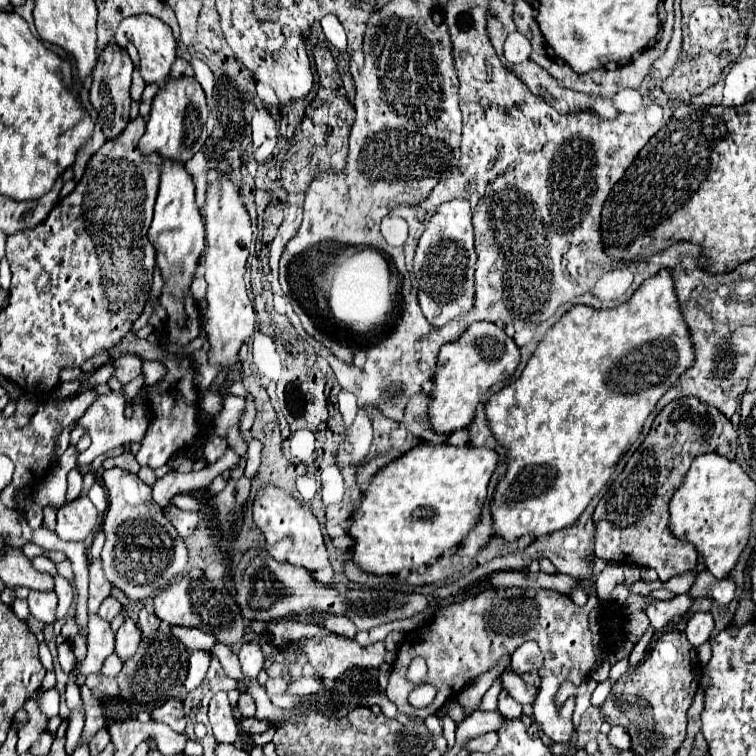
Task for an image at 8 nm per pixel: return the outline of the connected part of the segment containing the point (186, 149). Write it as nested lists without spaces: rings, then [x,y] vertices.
[[[186,76],[168,80],[152,102],[152,112],[148,118],[146,132],[140,138],[140,150],[144,156],[156,152],[166,160],[186,164],[208,140],[206,122],[208,122],[208,106],[202,86],[194,78]]]

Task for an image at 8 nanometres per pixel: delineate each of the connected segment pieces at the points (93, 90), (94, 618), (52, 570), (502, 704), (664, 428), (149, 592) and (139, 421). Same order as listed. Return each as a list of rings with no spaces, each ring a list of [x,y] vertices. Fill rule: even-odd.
[[[108,46],[98,60],[98,66],[94,68],[92,86],[90,86],[90,104],[98,112],[98,120],[102,124],[102,132],[104,132],[106,140],[116,138],[130,120],[128,114],[130,114],[132,100],[130,100],[128,90],[132,84],[132,70],[134,70],[134,64],[132,64],[128,52],[118,46]]]
[[[88,614],[88,656],[72,673],[76,676],[100,672],[106,656],[114,652],[114,632],[110,622],[102,620],[98,614]]]
[[[36,556],[32,559],[32,564],[36,570],[42,570],[42,572],[48,572],[48,574],[56,576],[56,564],[54,564],[50,558],[46,558],[46,556]]]
[[[502,690],[498,696],[498,712],[504,718],[520,718],[522,704],[514,702],[514,698],[510,698],[510,694],[506,694],[506,690]]]
[[[678,398],[666,404],[652,422],[640,448],[630,456],[620,476],[610,484],[598,502],[592,520],[596,524],[594,552],[598,558],[616,564],[636,564],[658,572],[662,582],[694,570],[698,554],[692,544],[674,538],[668,530],[668,502],[682,484],[690,462],[706,452],[734,460],[738,434],[732,422],[714,406],[698,398]]]
[[[110,468],[104,472],[102,482],[108,492],[108,510],[104,516],[106,544],[102,548],[104,574],[132,600],[154,596],[184,572],[188,562],[186,544],[162,514],[162,508],[154,504],[152,488],[136,474]]]
[[[108,392],[108,394],[102,394],[94,400],[94,404],[90,404],[90,408],[86,410],[86,414],[80,418],[78,426],[84,426],[92,438],[92,444],[86,452],[82,452],[78,456],[78,466],[86,466],[90,464],[96,456],[100,454],[106,454],[108,450],[116,448],[116,446],[128,445],[132,442],[140,442],[146,434],[146,428],[150,424],[150,414],[146,410],[144,404],[134,404],[132,410],[132,418],[128,419],[124,415],[124,408],[126,408],[126,402],[122,400],[122,394],[118,392]]]

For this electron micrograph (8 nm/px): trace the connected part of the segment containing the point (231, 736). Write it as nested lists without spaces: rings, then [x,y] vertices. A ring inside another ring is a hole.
[[[218,692],[210,700],[208,720],[212,726],[212,732],[216,736],[216,742],[238,742],[238,728],[236,720],[230,714],[230,704],[226,698],[226,692]]]

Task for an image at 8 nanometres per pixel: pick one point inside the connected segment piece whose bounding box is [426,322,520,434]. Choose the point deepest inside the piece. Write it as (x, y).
(463, 373)

